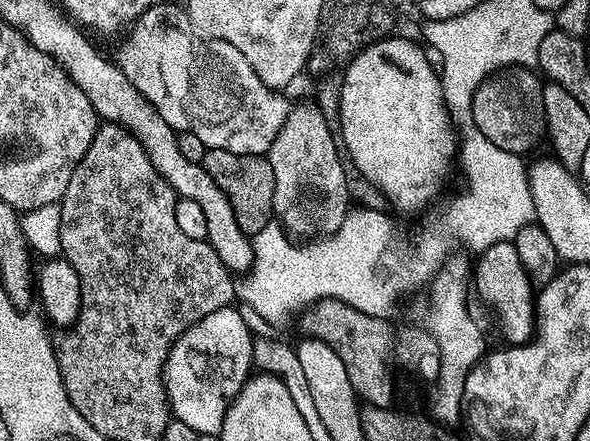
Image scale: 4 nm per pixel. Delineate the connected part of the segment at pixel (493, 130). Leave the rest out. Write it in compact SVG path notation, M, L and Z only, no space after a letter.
M508 68L486 79L473 97L474 124L486 139L505 152L525 155L546 136L543 86L540 76L530 68Z

